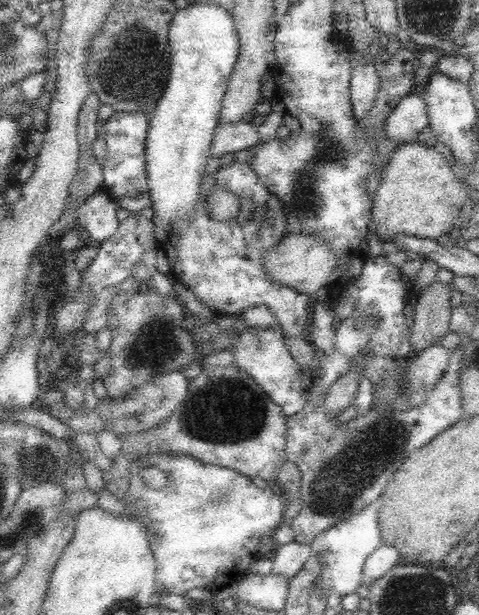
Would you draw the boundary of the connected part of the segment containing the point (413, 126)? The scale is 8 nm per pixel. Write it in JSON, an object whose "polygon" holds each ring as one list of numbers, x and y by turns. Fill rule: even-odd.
{"polygon":[[415,91,406,95,386,116,383,123,384,134,394,145,416,142,428,125,425,101,422,94]]}

